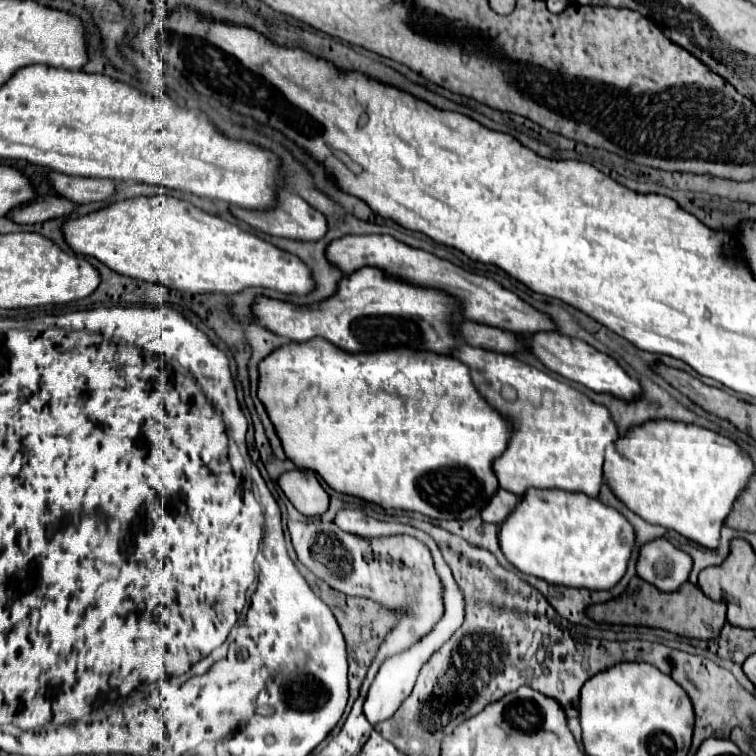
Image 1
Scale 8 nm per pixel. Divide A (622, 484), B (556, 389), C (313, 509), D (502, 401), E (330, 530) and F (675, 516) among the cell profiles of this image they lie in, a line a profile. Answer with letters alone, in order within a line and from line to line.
A F
B D
C
E

